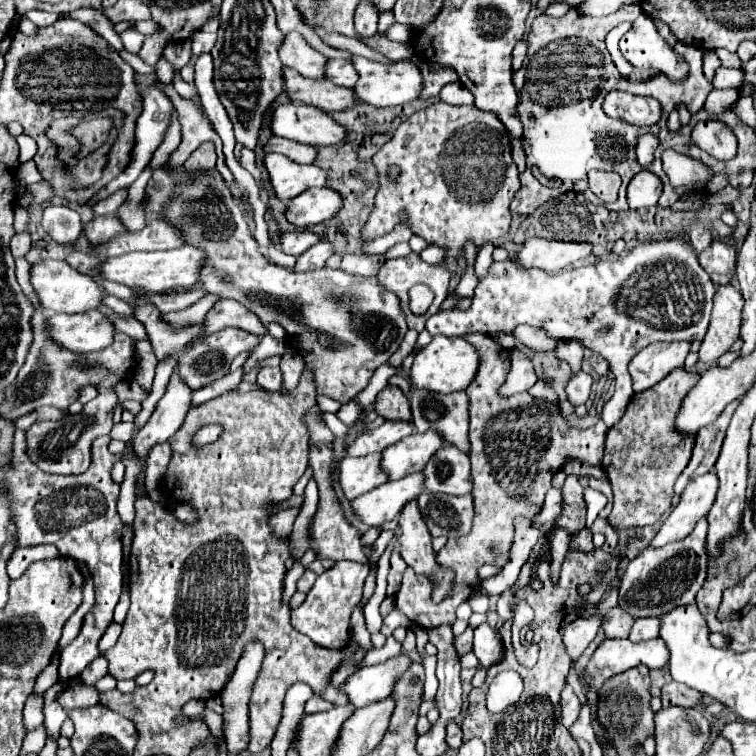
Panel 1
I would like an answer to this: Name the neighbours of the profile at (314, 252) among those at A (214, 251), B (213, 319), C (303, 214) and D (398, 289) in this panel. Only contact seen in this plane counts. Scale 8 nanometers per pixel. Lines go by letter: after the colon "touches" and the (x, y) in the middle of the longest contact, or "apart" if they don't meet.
A: touches (309, 270)
B: apart
C: apart
D: apart

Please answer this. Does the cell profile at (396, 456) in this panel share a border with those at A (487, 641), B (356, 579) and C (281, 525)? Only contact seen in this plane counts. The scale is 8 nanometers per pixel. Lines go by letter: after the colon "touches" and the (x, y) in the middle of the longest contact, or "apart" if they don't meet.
A: apart
B: apart
C: apart

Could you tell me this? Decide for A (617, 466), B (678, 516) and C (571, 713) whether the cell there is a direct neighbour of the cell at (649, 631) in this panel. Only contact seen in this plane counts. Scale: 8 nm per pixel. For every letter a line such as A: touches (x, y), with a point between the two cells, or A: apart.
A: apart
B: apart
C: apart

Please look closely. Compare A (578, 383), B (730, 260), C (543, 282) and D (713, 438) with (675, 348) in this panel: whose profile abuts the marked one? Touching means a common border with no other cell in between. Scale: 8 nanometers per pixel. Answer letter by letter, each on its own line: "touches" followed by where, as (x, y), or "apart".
A: apart
B: apart
C: touches (644, 348)
D: apart

